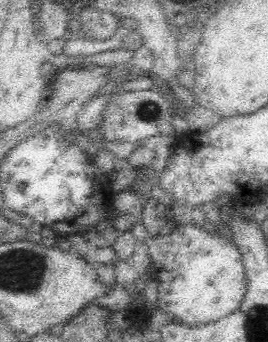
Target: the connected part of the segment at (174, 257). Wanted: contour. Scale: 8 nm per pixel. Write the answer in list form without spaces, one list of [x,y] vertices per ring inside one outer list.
[[[136,222],[130,228],[138,241],[146,244],[151,258],[150,266],[159,274],[156,276],[158,289],[158,308],[165,313],[172,314],[183,326],[202,326],[210,324],[223,317],[229,316],[240,307],[246,295],[247,282],[244,277],[244,265],[241,254],[231,241],[229,234],[224,231],[208,233],[202,225],[188,222],[178,224],[169,235],[151,235],[144,230],[142,222]]]

